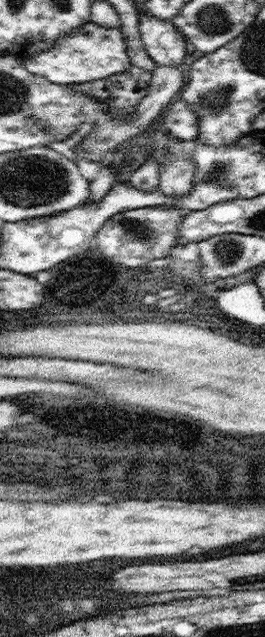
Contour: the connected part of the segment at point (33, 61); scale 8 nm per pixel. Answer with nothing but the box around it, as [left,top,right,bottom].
[23,22,131,84]

